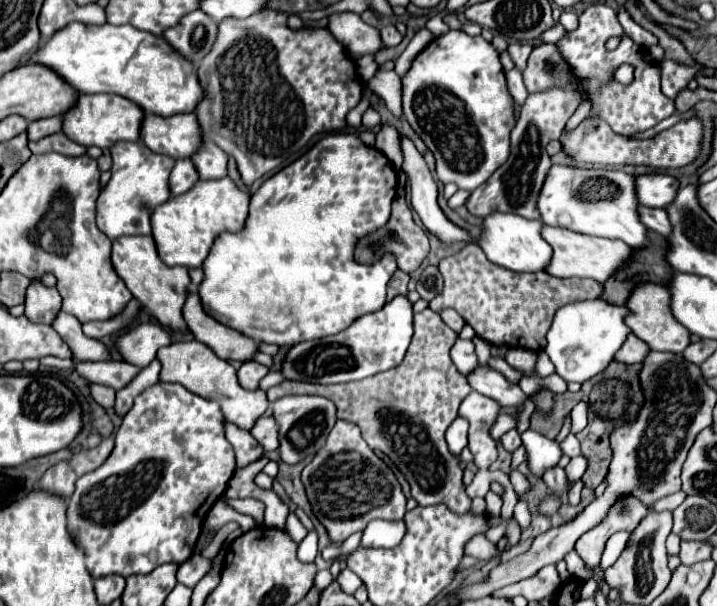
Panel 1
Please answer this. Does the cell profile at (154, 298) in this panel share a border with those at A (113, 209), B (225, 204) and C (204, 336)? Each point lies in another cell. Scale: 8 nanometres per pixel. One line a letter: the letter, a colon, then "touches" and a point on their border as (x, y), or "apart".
A: touches (132, 235)
B: touches (162, 259)
C: touches (183, 308)

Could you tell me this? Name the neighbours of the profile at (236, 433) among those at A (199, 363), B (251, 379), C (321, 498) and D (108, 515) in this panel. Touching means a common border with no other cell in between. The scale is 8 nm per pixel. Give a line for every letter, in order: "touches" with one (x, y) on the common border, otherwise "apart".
A: touches (237, 425)
B: apart
C: apart
D: touches (229, 443)

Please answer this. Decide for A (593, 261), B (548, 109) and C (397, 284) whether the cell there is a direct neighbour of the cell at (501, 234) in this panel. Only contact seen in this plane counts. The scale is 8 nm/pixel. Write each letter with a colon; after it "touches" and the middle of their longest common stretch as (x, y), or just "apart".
A: touches (549, 245)
B: touches (512, 213)
C: apart

